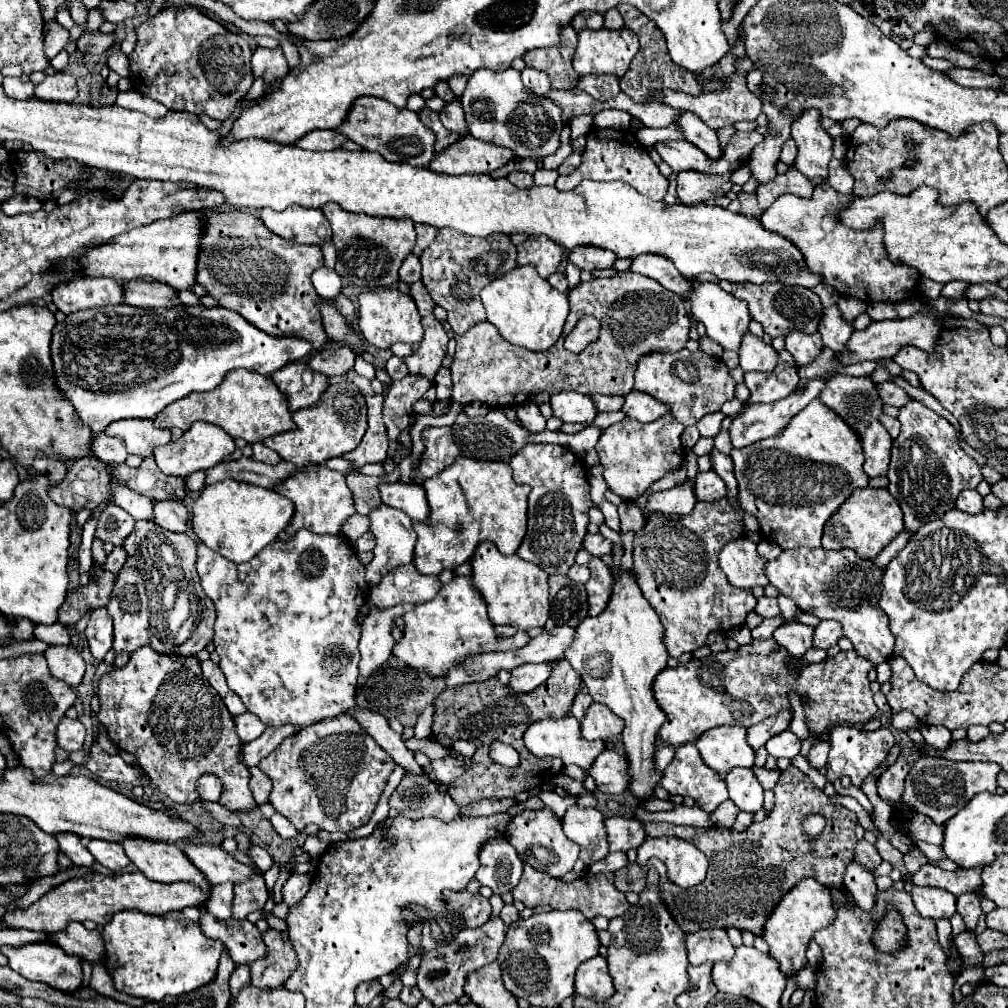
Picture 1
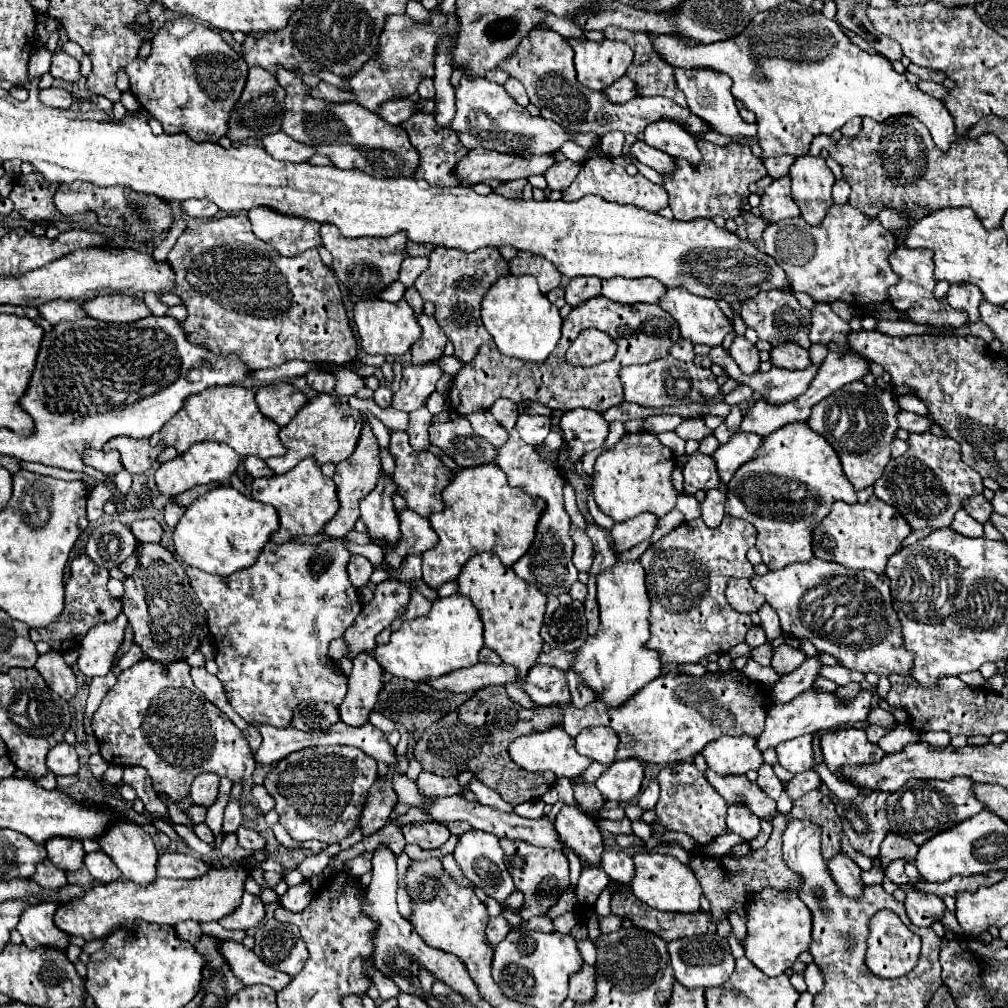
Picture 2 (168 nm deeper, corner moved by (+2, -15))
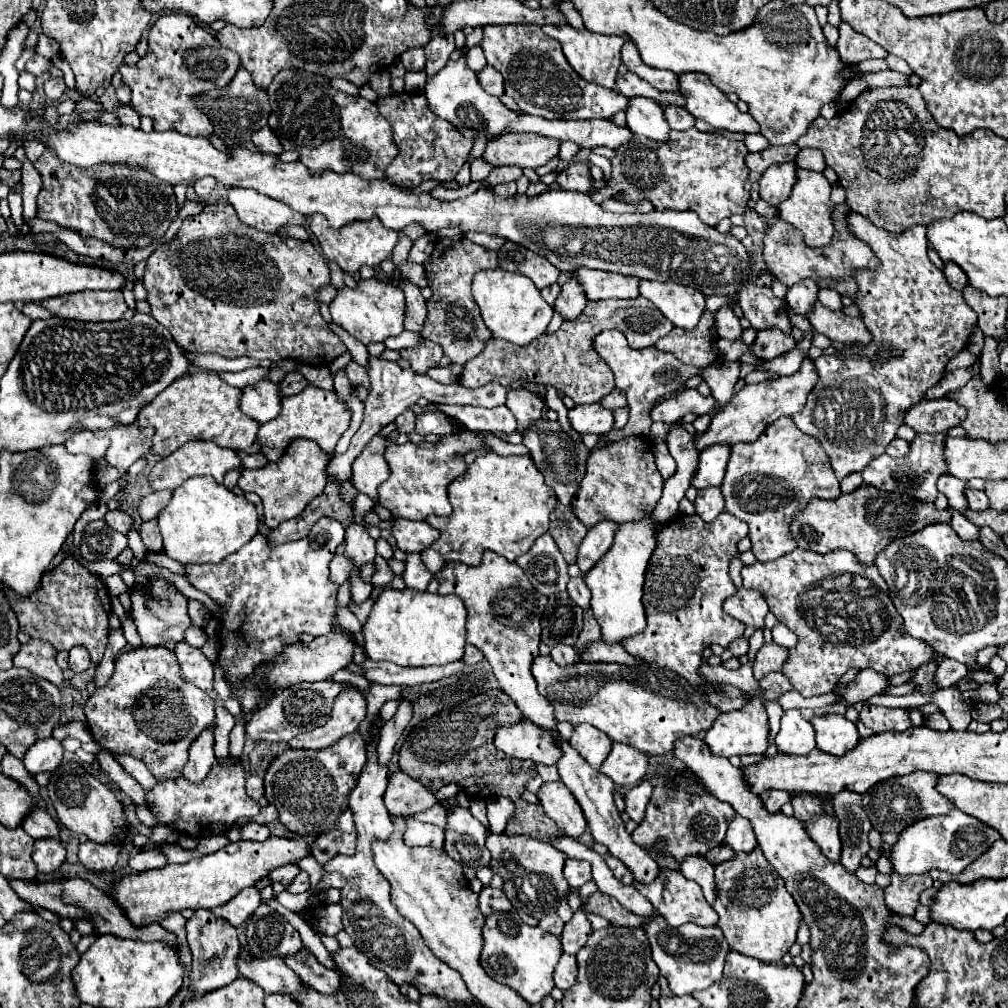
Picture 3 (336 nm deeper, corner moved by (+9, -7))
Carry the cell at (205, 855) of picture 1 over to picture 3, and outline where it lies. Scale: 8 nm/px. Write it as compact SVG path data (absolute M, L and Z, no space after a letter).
M155 847L149 851L141 851L129 859L129 867L133 869L133 873L141 873L141 871L149 871L149 869L165 867L165 865L167 865L165 855Z

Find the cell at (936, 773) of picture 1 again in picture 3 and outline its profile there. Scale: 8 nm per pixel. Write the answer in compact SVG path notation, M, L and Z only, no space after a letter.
M915 771L915 773L903 775L903 777L893 777L893 779L887 779L883 783L869 787L867 793L863 795L863 809L867 811L867 817L873 825L873 829L879 833L887 833L887 831L899 833L899 831L903 831L903 827L907 827L919 819L949 813L953 809L951 801L943 799L943 795L939 795L935 791L937 777L939 775Z

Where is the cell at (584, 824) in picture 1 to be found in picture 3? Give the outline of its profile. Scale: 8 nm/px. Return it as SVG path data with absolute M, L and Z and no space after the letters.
M561 781L543 783L537 791L537 799L565 835L577 839L585 831L587 821L583 819L583 811L573 799L573 793Z

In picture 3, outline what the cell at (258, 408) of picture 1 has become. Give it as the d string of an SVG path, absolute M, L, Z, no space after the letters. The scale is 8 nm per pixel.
M211 371L187 373L175 379L167 391L161 391L139 411L137 425L141 428L155 427L151 449L161 457L171 455L187 441L213 441L219 447L255 453L259 451L259 443L255 441L259 423L239 411L239 395L241 389L227 385Z

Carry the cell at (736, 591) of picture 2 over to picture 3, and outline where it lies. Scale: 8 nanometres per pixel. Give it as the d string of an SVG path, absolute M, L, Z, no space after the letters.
M741 587L731 599L727 599L727 603L723 603L723 611L755 629L765 629L765 615L769 613L763 595L747 587Z

